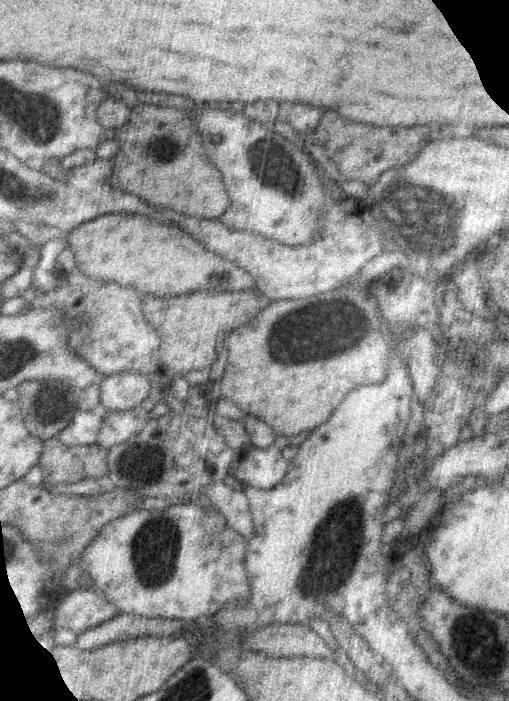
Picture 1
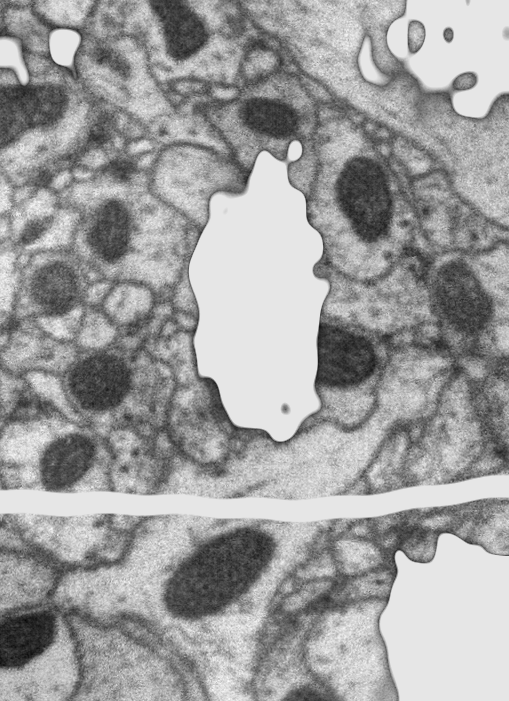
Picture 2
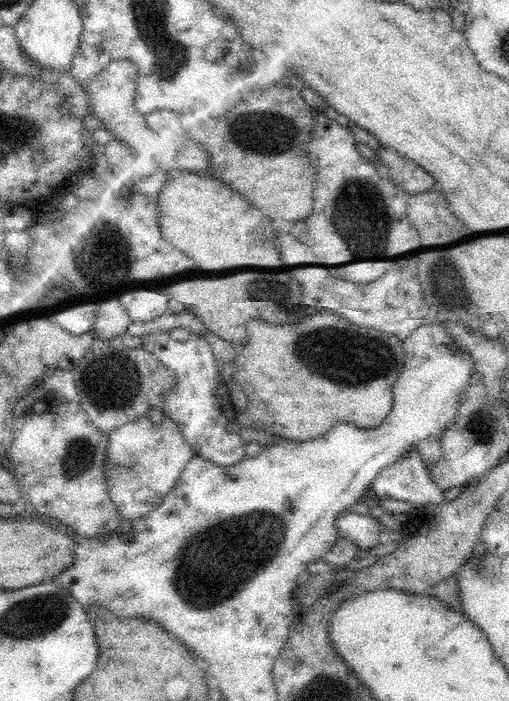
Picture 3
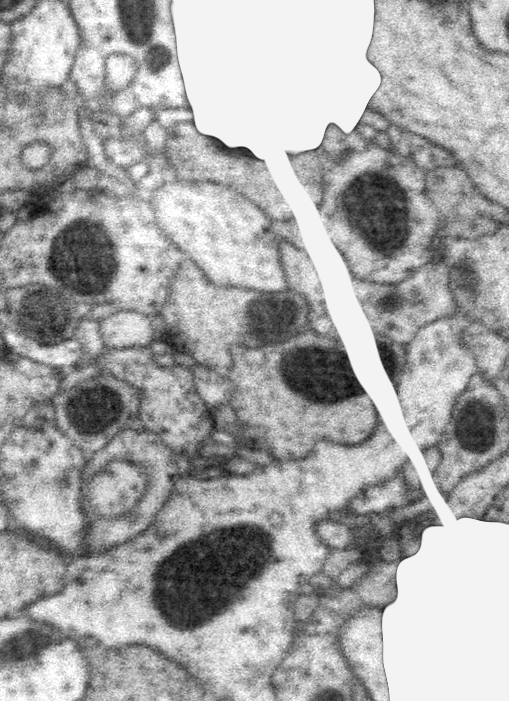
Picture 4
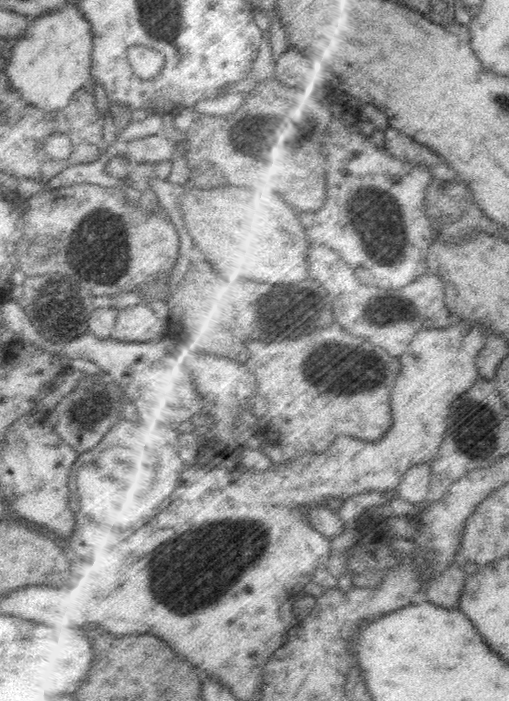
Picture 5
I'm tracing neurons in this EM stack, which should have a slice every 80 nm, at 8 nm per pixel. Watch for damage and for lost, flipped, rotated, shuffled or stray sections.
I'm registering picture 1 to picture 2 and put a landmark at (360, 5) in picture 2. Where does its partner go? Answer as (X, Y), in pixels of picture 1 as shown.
(178, 6)

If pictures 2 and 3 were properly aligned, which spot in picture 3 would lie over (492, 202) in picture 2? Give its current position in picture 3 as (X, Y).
(488, 222)

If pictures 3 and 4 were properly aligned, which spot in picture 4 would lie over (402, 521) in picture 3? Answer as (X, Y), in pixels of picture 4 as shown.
(388, 529)

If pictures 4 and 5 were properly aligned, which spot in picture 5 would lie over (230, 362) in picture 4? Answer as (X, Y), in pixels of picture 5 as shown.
(239, 351)

